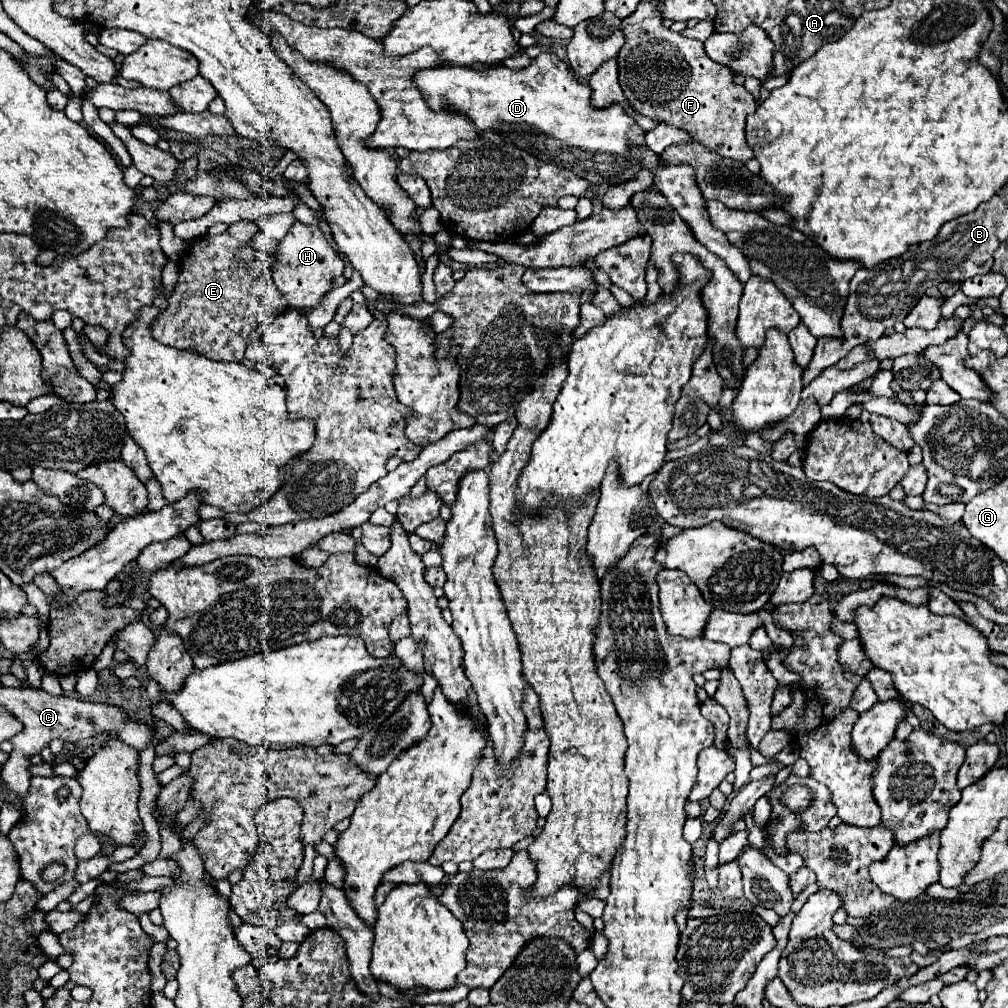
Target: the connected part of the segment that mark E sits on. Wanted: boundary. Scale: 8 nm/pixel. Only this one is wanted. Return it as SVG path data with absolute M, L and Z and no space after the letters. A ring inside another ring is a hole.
M244 220L220 236L204 234L192 242L192 248L180 262L178 284L168 298L168 308L152 326L152 336L158 342L198 352L210 360L240 362L244 360L244 340L250 332L260 324L272 324L276 316L288 308L266 264L258 260L244 264L238 260L236 252L248 242L248 231L252 235L258 227L253 221ZM248 300L252 300L252 304L248 304Z

